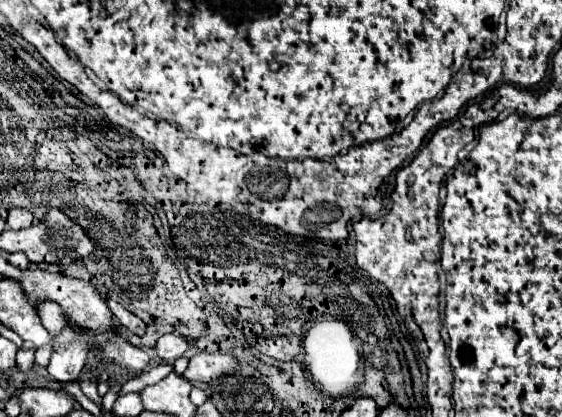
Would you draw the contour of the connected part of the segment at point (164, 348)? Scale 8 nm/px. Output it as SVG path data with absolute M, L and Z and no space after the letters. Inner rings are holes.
M163 335L157 343L155 343L155 353L167 361L167 363L173 363L175 359L179 359L187 349L187 339L181 337L181 335Z

